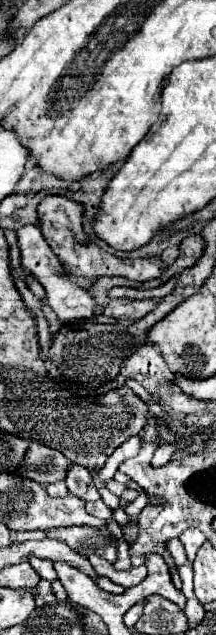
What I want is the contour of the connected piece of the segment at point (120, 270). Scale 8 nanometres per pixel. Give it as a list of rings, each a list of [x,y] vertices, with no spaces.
[[[47,196],[39,208],[39,228],[45,236],[45,240],[49,242],[51,250],[55,254],[59,254],[59,260],[65,266],[65,272],[69,276],[89,276],[89,278],[99,278],[99,276],[125,276],[129,280],[137,280],[137,282],[145,282],[151,278],[159,278],[163,272],[163,262],[159,258],[147,258],[147,260],[121,260],[105,250],[101,250],[99,246],[95,246],[83,232],[81,228],[81,214],[83,214],[83,206],[67,200],[63,196]]]

